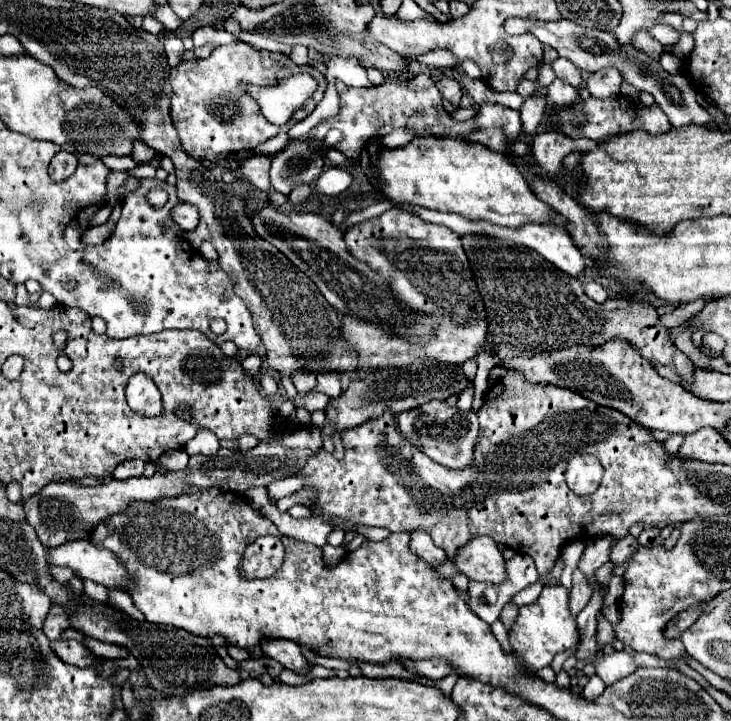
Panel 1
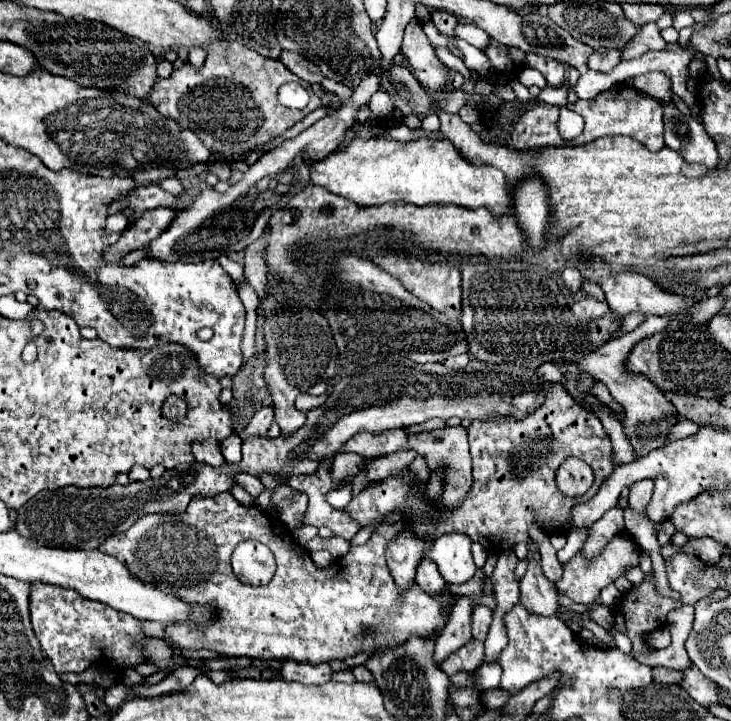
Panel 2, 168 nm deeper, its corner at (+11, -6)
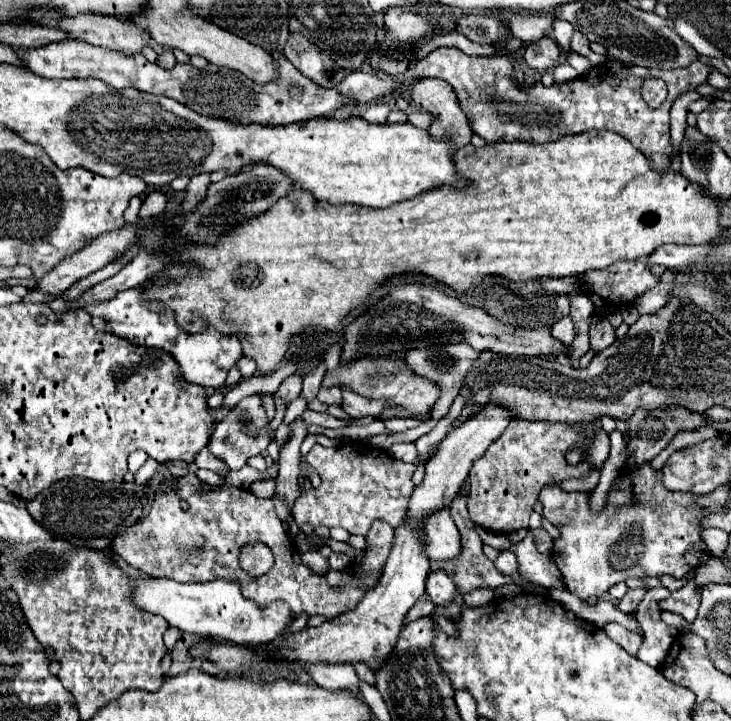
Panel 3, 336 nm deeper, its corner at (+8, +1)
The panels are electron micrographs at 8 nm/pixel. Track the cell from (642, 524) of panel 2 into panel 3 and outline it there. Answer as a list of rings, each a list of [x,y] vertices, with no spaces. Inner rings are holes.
[[[656,587],[656,589],[648,589],[644,599],[640,601],[638,605],[638,611],[636,611],[636,619],[642,627],[642,645],[636,653],[636,657],[652,667],[660,667],[666,653],[668,653],[668,647],[672,645],[678,629],[666,625],[662,619],[660,619],[660,609],[658,609],[658,601],[668,597],[670,591],[666,587]]]

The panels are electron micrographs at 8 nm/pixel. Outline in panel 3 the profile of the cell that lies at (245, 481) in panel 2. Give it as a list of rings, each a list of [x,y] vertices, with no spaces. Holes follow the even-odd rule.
[[[204,447],[204,449],[200,449],[200,453],[196,453],[196,461],[194,461],[198,467],[202,467],[202,469],[212,469],[212,471],[216,471],[216,473],[228,473],[228,467],[224,465],[224,461],[220,461],[218,457],[214,457],[212,453],[210,453],[210,449],[208,447]]]

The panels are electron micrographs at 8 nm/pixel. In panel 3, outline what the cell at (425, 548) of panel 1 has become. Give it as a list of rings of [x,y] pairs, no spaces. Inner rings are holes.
[[[434,571],[434,573],[428,575],[426,593],[434,601],[434,605],[444,607],[444,605],[448,605],[448,603],[454,601],[454,597],[456,597],[456,585],[454,585],[454,581],[444,571]]]

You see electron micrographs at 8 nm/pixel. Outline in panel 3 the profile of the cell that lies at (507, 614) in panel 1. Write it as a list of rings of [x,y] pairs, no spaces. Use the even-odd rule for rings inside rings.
[[[502,551],[500,553],[500,557],[494,561],[494,565],[504,573],[504,575],[508,575],[508,577],[512,577],[516,583],[520,583],[522,579],[520,579],[520,575],[518,575],[518,571],[516,571],[516,555],[512,553],[512,551]]]

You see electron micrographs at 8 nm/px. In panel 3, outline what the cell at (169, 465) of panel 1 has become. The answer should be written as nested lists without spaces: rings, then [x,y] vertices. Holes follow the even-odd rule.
[[[148,459],[148,461],[146,461],[146,465],[144,465],[136,475],[134,475],[134,477],[136,477],[134,481],[136,481],[136,483],[146,483],[146,481],[148,481],[156,471],[158,471],[158,465],[160,465],[158,461]]]

